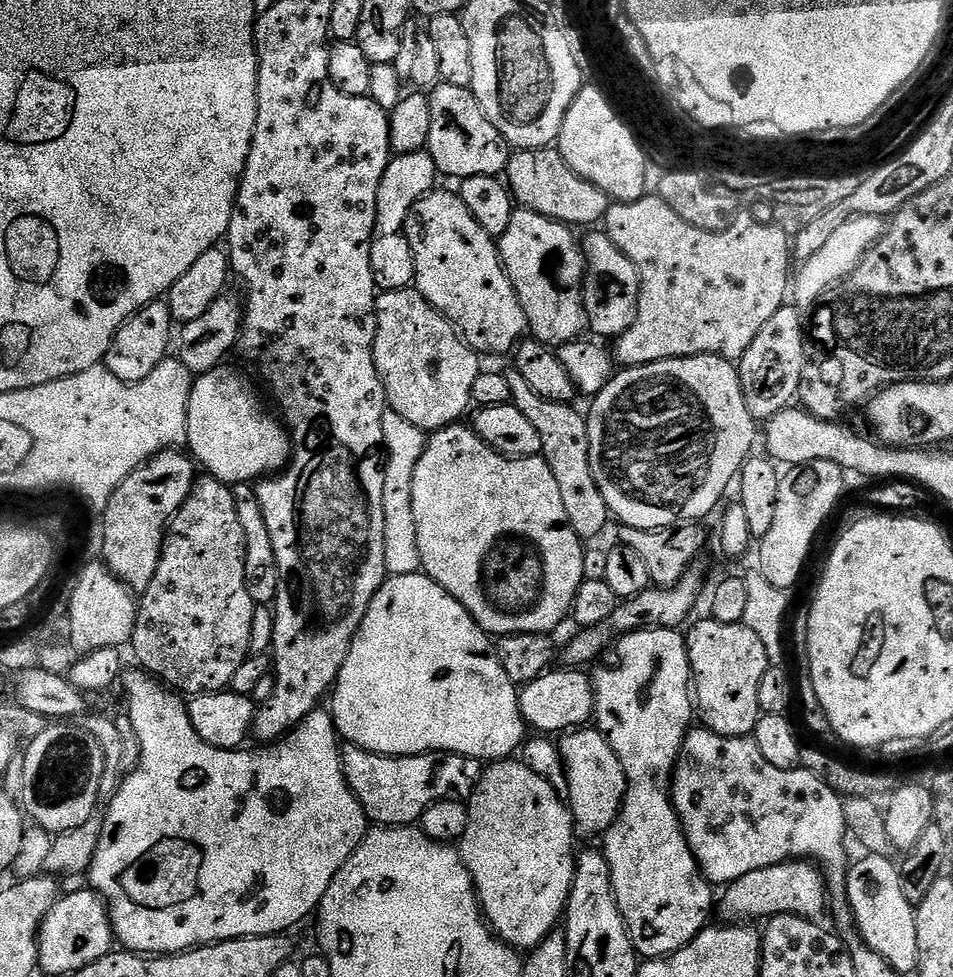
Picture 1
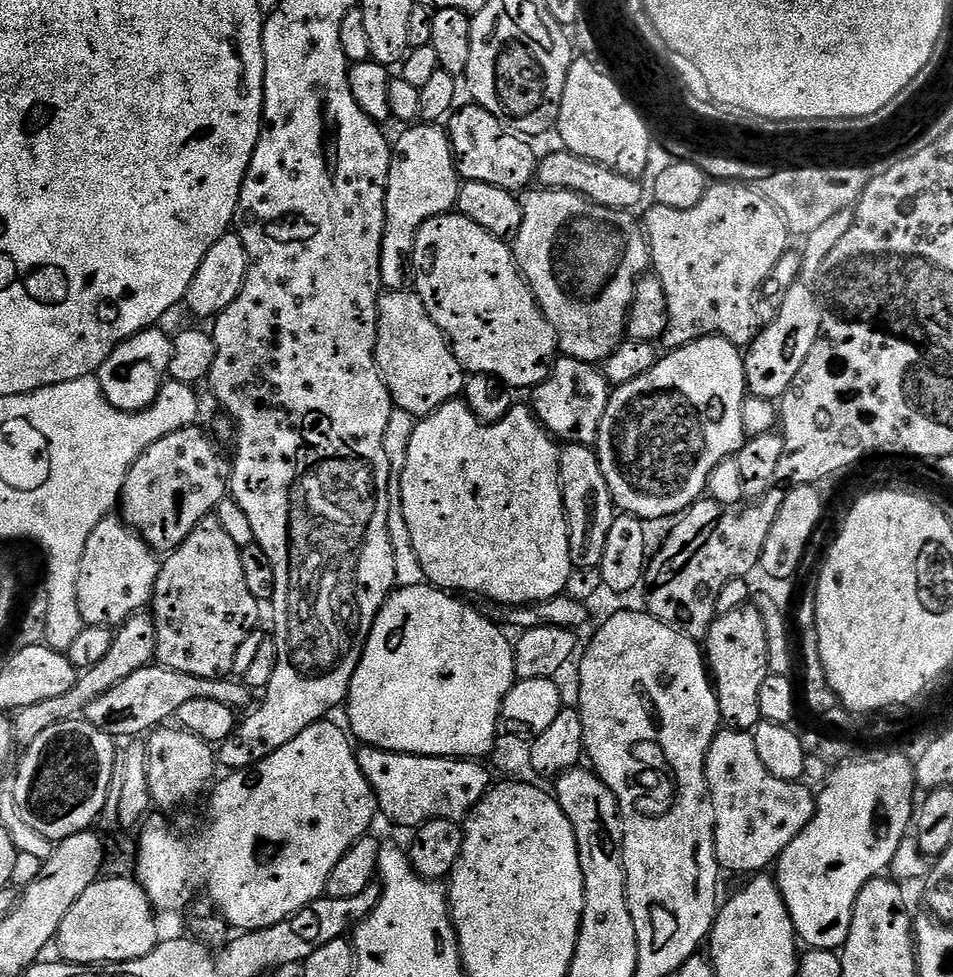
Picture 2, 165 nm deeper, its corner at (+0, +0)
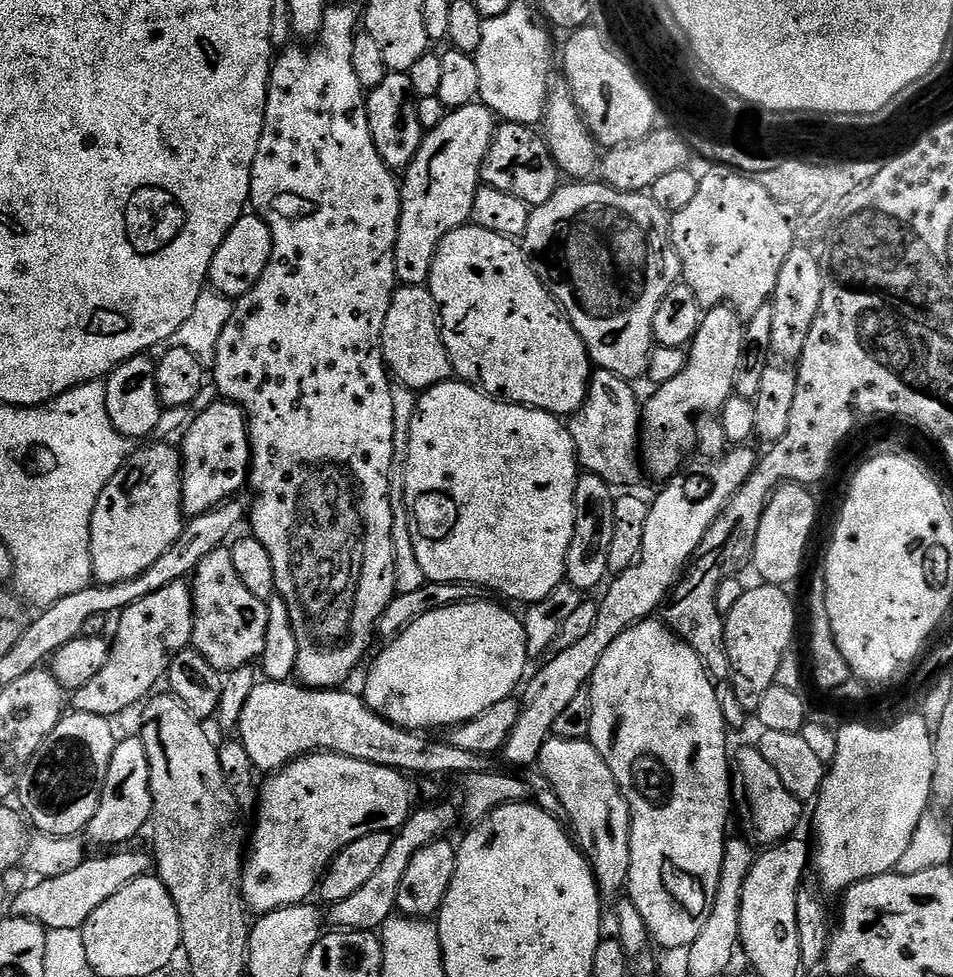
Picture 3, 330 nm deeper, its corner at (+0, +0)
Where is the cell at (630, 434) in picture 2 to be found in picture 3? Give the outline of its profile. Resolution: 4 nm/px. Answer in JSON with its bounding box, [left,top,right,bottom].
[639,306,746,482]

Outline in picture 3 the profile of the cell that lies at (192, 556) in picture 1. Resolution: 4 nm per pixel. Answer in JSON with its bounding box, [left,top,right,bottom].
[190,547,268,674]

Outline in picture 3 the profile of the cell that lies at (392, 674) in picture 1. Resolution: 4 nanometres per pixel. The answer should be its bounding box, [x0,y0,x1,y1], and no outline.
[362,598,529,730]

